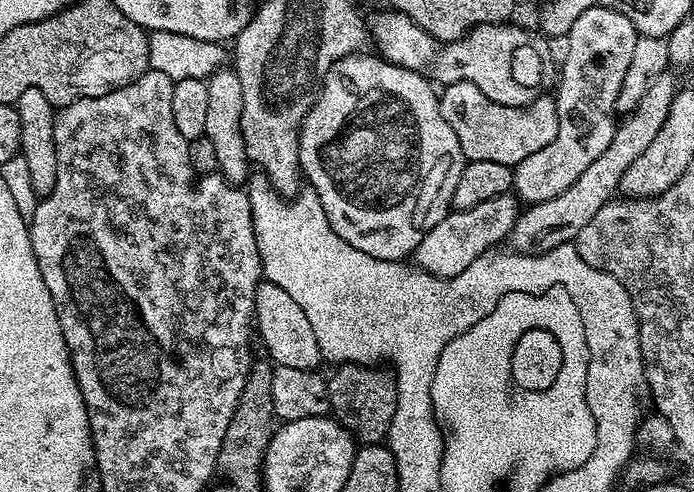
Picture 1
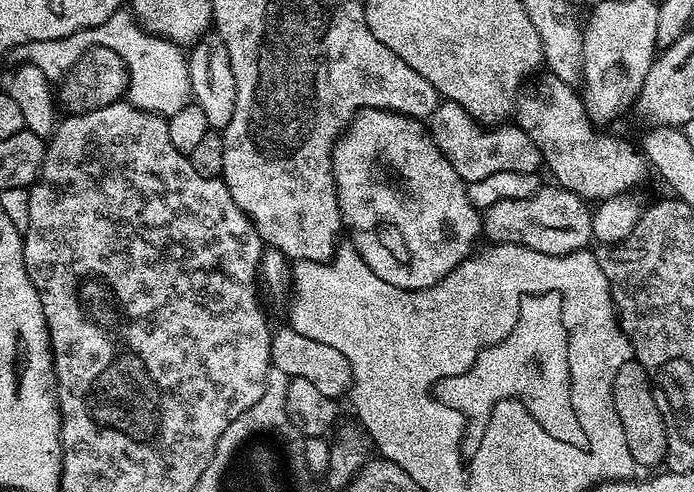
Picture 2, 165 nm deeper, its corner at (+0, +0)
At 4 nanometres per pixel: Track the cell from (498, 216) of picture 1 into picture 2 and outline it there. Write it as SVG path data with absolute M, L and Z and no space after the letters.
M541 186L530 198L510 198L507 202L494 202L494 206L483 209L482 236L493 245L517 244L530 250L538 250L551 256L565 256L571 252L587 249L593 243L592 208L570 190L559 186Z

